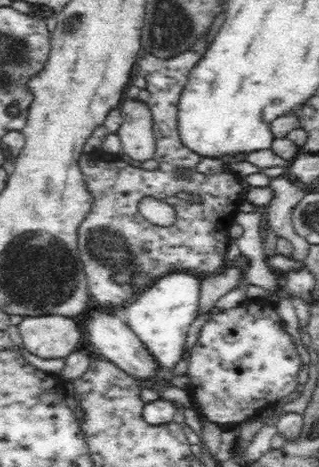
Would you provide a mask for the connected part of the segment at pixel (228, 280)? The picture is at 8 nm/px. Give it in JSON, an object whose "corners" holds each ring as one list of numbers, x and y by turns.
{"corners":[[228,266,222,268,219,272,211,275,210,278,201,280,200,286,200,302,197,316,202,316,204,312,208,312,221,296,228,294,232,289,239,285,245,273,245,268,238,266]]}

